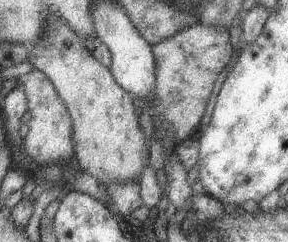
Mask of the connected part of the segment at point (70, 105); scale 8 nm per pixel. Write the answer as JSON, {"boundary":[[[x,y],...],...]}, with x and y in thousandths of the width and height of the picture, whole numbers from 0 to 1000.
{"boundary":[[[191,66],[170,74],[156,149],[170,182],[122,190],[101,215],[97,248],[177,331],[226,421],[253,508],[257,645],[278,690],[330,727],[344,760],[372,769],[392,752],[476,744],[497,719],[521,620],[469,471],[462,401],[406,347],[385,289],[309,211],[295,161],[212,99]]]}

